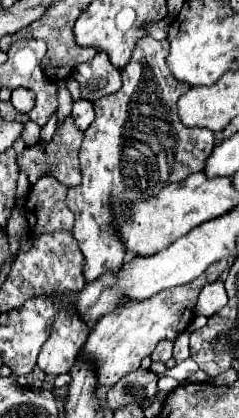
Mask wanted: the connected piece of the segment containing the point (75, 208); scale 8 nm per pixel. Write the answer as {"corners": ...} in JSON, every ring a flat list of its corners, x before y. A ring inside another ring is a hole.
{"corners":[[143,37,141,41,137,41,129,63,121,69,123,87,117,93,95,101,95,121,85,131,85,139,79,149,83,181,81,181,81,185,71,187,67,193,67,199,65,199,67,207,71,207,71,211,75,213,73,235,85,255,85,281,93,281,107,269,119,269,119,265,123,263,123,257,125,257,123,243,119,241,119,233,111,219,109,197,131,199,131,201,143,199,143,197,153,197,165,185,183,181,191,173,203,171,203,161,207,155,211,155,211,149,215,145,215,135,209,129,187,129,179,121,177,99,189,87,183,87,181,81,175,81,175,77,167,69,167,65,165,65,167,53,169,53,167,39,157,41,157,39]]}

